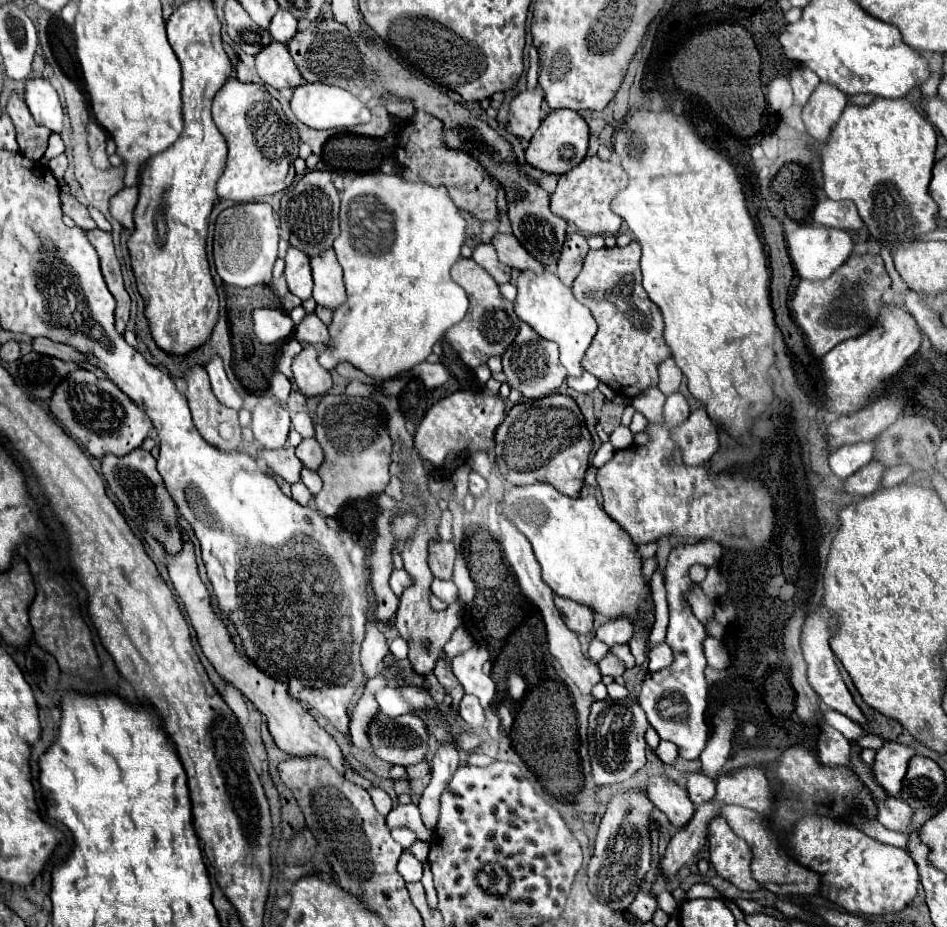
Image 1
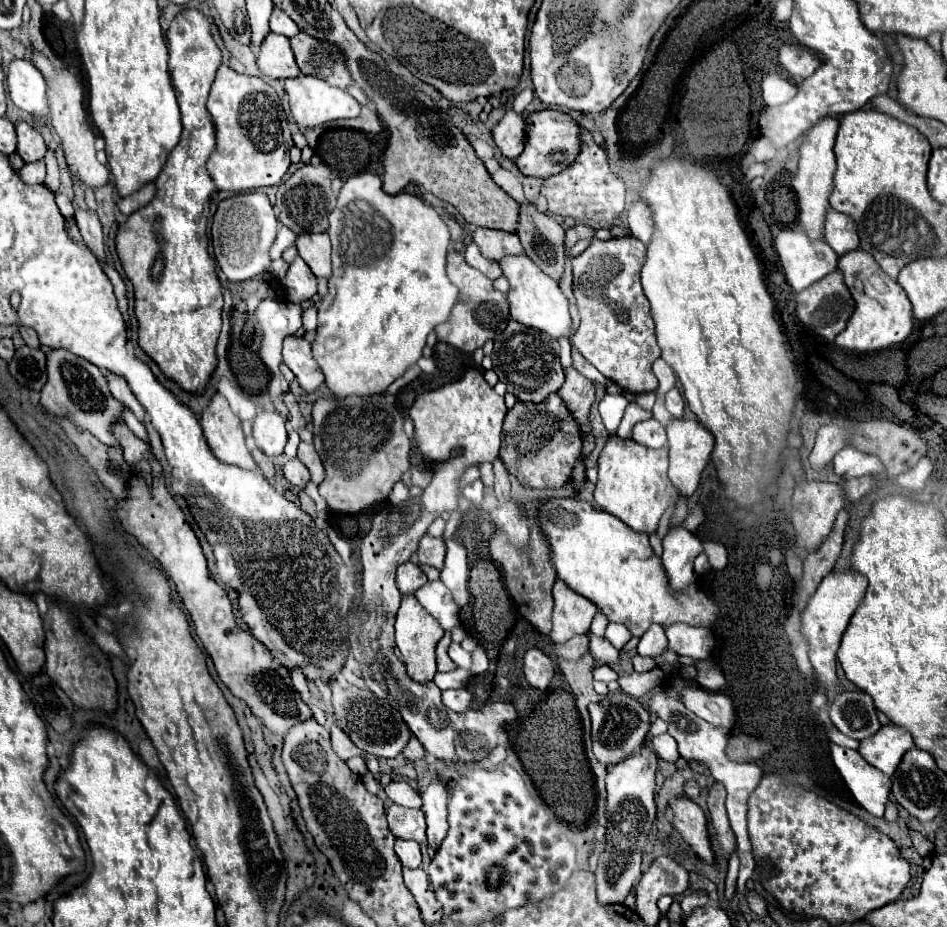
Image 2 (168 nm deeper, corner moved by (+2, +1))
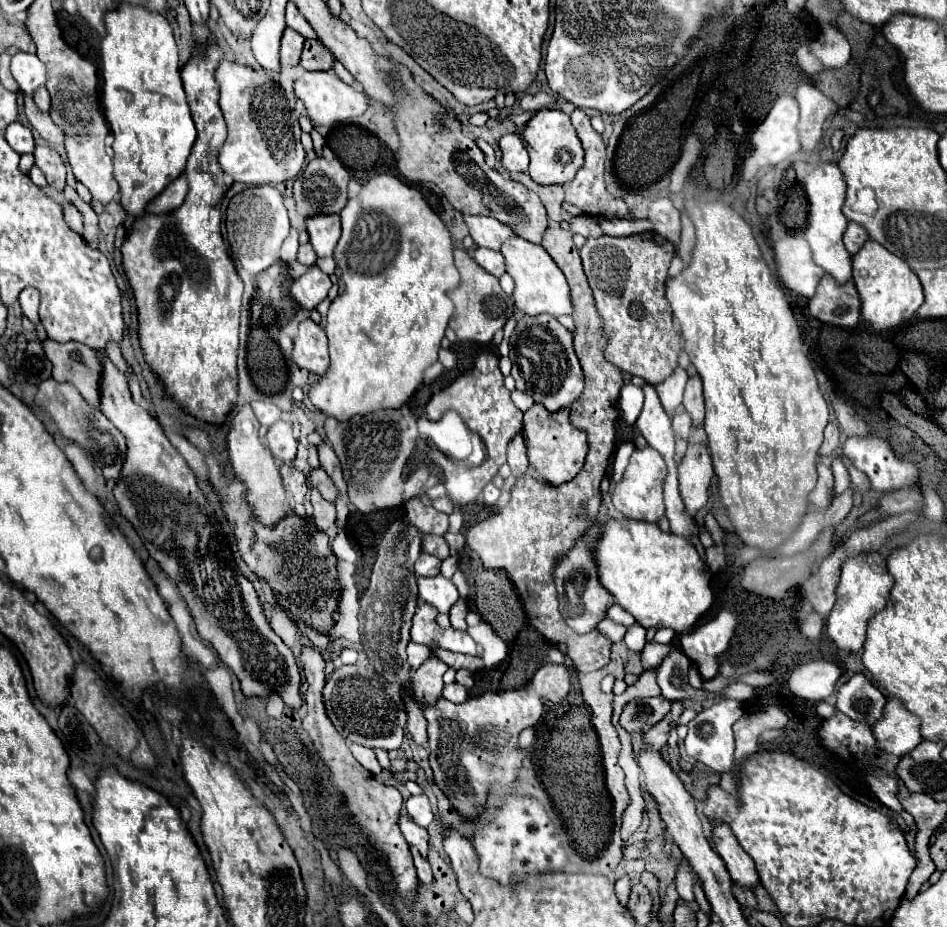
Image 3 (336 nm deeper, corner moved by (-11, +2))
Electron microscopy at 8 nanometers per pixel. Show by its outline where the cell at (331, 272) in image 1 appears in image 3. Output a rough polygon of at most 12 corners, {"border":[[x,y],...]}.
{"border":[[310,215],[306,229],[316,255],[332,257],[340,215]]}

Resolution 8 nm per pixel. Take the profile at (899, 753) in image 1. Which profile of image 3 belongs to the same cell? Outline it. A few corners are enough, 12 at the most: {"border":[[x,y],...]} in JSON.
{"border":[[888,695],[874,735],[902,757],[922,741],[920,719]]}

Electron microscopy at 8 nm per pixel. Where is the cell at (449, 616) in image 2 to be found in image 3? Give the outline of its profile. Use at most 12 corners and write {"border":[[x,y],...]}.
{"border":[[442,575],[418,577],[420,599],[448,613],[460,597]]}

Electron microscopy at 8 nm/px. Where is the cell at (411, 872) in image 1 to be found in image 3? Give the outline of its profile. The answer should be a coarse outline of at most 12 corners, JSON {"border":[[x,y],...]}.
{"border":[[400,817],[398,825],[410,845],[426,857],[428,831],[410,817]]}

